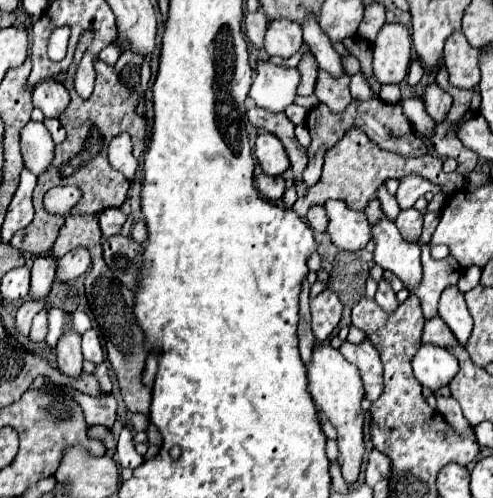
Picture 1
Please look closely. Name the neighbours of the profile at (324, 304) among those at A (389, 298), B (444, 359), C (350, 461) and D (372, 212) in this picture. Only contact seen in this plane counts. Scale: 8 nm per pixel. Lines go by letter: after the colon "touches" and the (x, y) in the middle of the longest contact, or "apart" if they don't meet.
A: apart
B: apart
C: touches (320, 340)
D: apart

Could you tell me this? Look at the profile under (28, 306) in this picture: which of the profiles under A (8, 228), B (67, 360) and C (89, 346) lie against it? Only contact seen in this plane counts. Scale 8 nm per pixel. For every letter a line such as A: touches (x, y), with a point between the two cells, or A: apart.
A: apart
B: apart
C: apart

